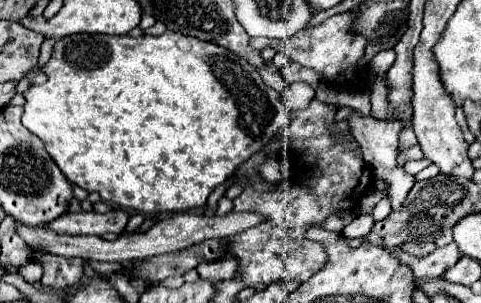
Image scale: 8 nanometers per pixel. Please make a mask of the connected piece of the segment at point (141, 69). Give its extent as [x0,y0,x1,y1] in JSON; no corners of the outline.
[22,31,280,213]

